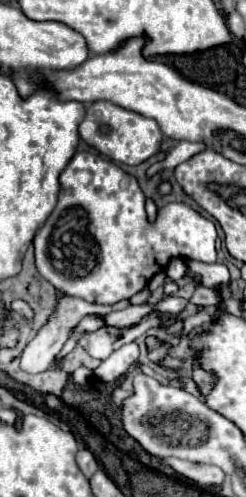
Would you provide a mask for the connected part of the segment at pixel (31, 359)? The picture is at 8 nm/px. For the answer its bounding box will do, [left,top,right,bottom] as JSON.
[20,295,130,373]

